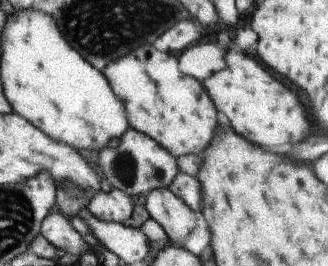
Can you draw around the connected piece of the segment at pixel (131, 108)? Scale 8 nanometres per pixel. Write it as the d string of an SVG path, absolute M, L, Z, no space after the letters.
M152 46L136 48L120 60L106 62L100 70L124 106L128 126L155 140L174 158L198 154L210 144L216 130L216 109L201 81L178 72L176 58Z

